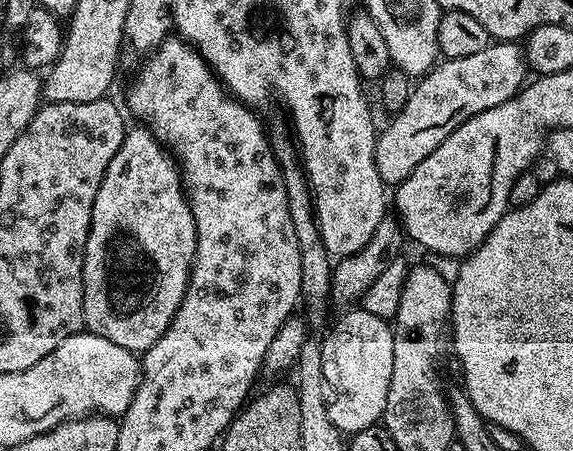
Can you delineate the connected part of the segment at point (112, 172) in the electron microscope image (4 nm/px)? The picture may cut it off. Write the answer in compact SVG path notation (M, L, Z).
M131 128L126 138L120 143L120 151L112 155L112 163L108 163L108 171L100 183L100 191L96 191L96 199L92 203L92 223L90 234L86 240L86 254L84 255L84 267L82 268L82 319L85 328L91 333L100 335L116 347L124 347L129 353L141 355L164 335L164 331L170 326L170 320L176 315L180 303L186 294L186 288L190 282L190 268L196 255L196 223L190 210L190 202L186 199L186 191L182 183L182 175L175 158L164 148L161 141L150 132L149 128Z

